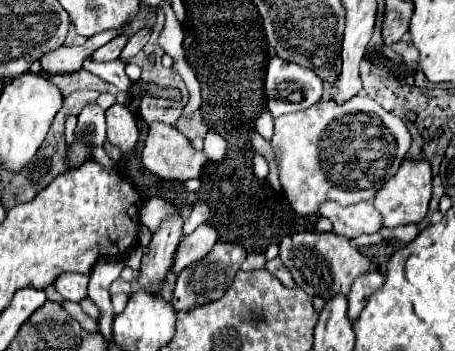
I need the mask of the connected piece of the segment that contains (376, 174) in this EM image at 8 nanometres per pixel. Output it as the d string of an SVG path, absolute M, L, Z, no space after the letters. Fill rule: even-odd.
M354 96L354 100L348 100L342 106L334 104L332 100L320 100L318 104L302 112L280 116L274 120L272 136L284 196L290 202L290 206L302 216L316 214L318 204L326 200L334 200L342 206L372 200L378 188L382 188L382 184L398 172L410 148L410 142L412 138L406 124L368 96Z

